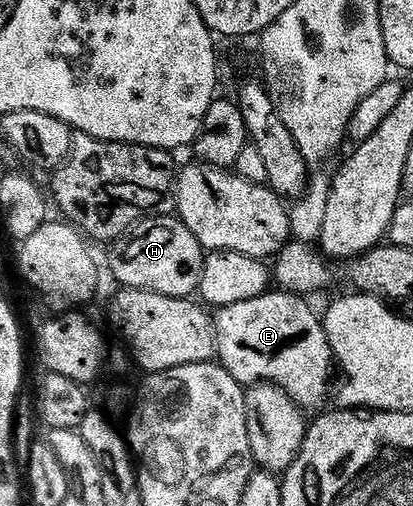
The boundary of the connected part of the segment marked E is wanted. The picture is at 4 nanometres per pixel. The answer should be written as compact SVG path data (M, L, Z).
M270 292L262 298L255 300L243 300L239 304L231 304L230 306L220 307L215 314L215 325L217 327L217 353L220 365L224 366L225 371L231 376L235 376L235 380L240 382L242 386L248 388L258 382L267 382L278 386L283 392L287 392L287 396L291 396L291 400L296 406L301 407L302 411L310 412L316 406L321 406L325 402L325 397L330 397L331 386L329 390L329 373L335 370L335 359L333 349L327 340L327 332L325 331L322 319L316 314L311 307L308 306L306 299L299 294L291 294L288 292Z

